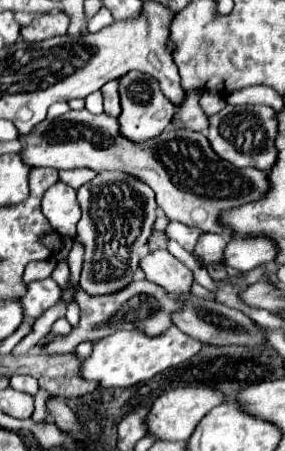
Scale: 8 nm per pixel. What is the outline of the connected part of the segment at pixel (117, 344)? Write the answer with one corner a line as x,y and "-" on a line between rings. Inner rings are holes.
169,327
163,335
149,337
137,331
117,331
109,337
103,337
95,343
91,357
83,361
81,375
89,381
97,381
101,387
131,387
141,381
155,377
157,373
177,367
189,361
193,355
201,351
203,343
197,339
187,337
177,327

